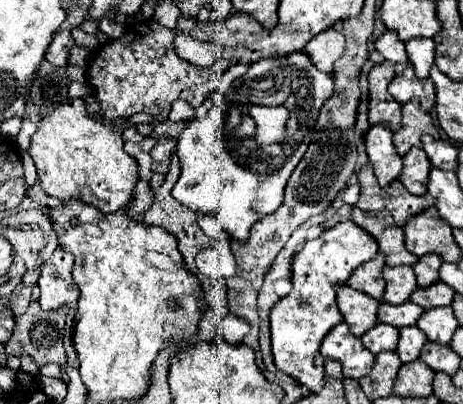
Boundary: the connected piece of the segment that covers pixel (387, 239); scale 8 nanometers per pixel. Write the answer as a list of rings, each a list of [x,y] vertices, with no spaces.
[[[353,207],[349,219],[365,229],[371,237],[375,237],[379,253],[385,255],[389,267],[413,265],[417,261],[417,257],[405,249],[403,229],[395,225],[393,217],[387,211],[361,211],[359,207]]]

